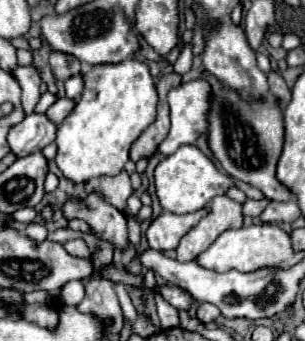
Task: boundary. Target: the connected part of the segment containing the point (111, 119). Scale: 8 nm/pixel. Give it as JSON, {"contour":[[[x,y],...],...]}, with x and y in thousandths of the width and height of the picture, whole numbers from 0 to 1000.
{"contour":[[[430,170],[390,188],[285,199],[279,264],[239,328],[187,375],[180,475],[239,540],[279,540],[331,516],[384,516],[423,469],[443,405],[508,352],[515,270],[482,188]]]}

